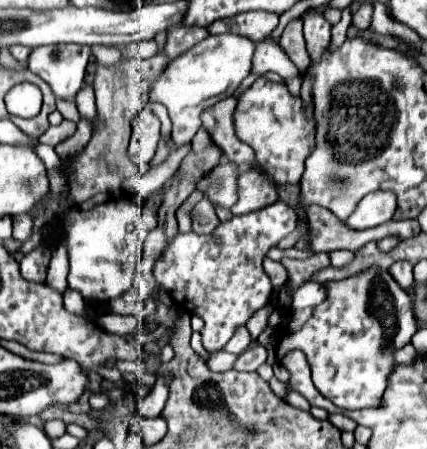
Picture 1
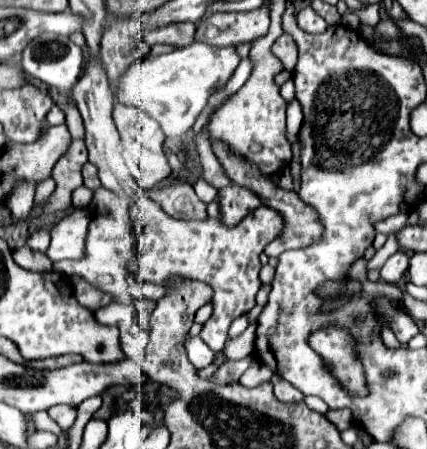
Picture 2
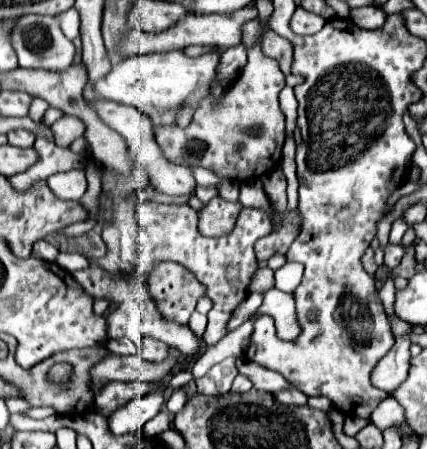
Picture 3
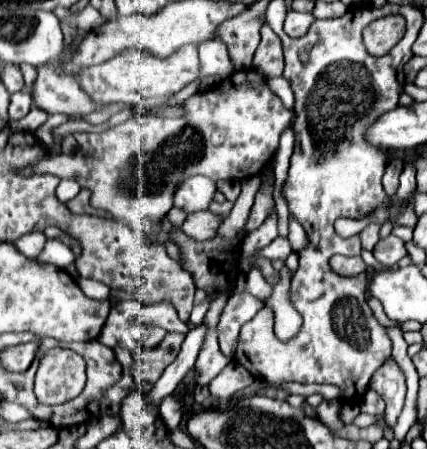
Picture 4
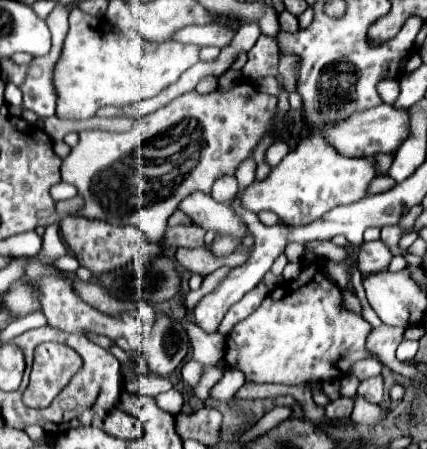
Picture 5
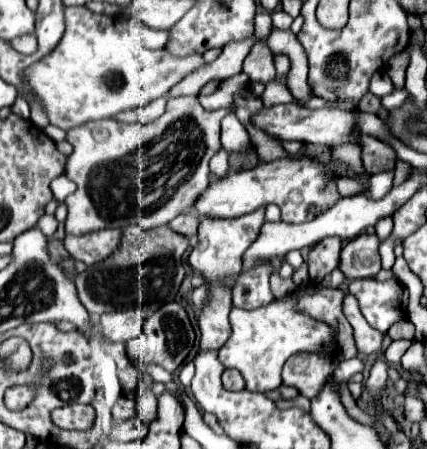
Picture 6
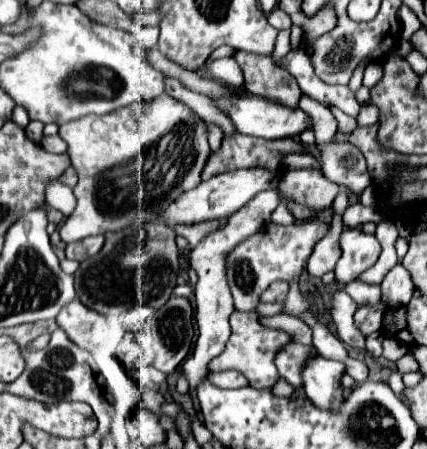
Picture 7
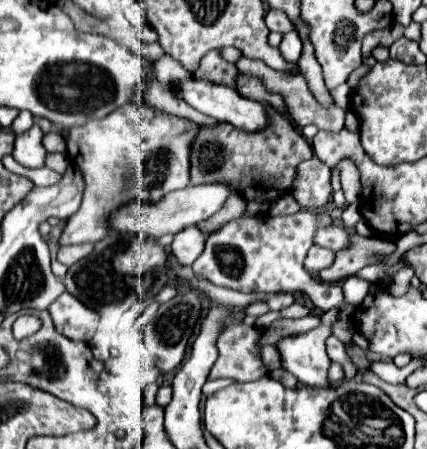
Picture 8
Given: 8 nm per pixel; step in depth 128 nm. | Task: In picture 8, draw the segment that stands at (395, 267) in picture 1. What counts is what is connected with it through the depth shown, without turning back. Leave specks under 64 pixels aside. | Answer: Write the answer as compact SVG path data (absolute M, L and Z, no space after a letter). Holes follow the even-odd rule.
M330 224L330 226L324 226L324 228L318 228L316 230L314 244L338 252L340 248L346 248L348 246L348 238L350 238L350 234L348 234L346 228L340 228L340 226Z

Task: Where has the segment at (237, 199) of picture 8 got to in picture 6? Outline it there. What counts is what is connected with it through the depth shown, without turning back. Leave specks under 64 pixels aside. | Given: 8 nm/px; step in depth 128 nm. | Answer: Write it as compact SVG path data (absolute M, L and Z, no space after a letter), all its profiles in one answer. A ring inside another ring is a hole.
M186 212L186 214L176 216L168 226L170 226L172 230L176 230L176 232L186 234L186 238L192 238L192 236L196 234L196 230L198 230L198 218L196 218L196 214Z

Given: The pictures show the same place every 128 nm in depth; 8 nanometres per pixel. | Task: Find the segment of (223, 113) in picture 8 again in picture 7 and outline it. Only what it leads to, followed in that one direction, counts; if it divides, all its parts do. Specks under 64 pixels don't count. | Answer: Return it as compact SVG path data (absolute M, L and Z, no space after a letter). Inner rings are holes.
M222 96L212 98L212 102L232 120L236 132L256 138L294 138L302 134L306 128L312 128L312 120L306 112L284 108L284 104L276 104L274 100L260 100L260 96Z

